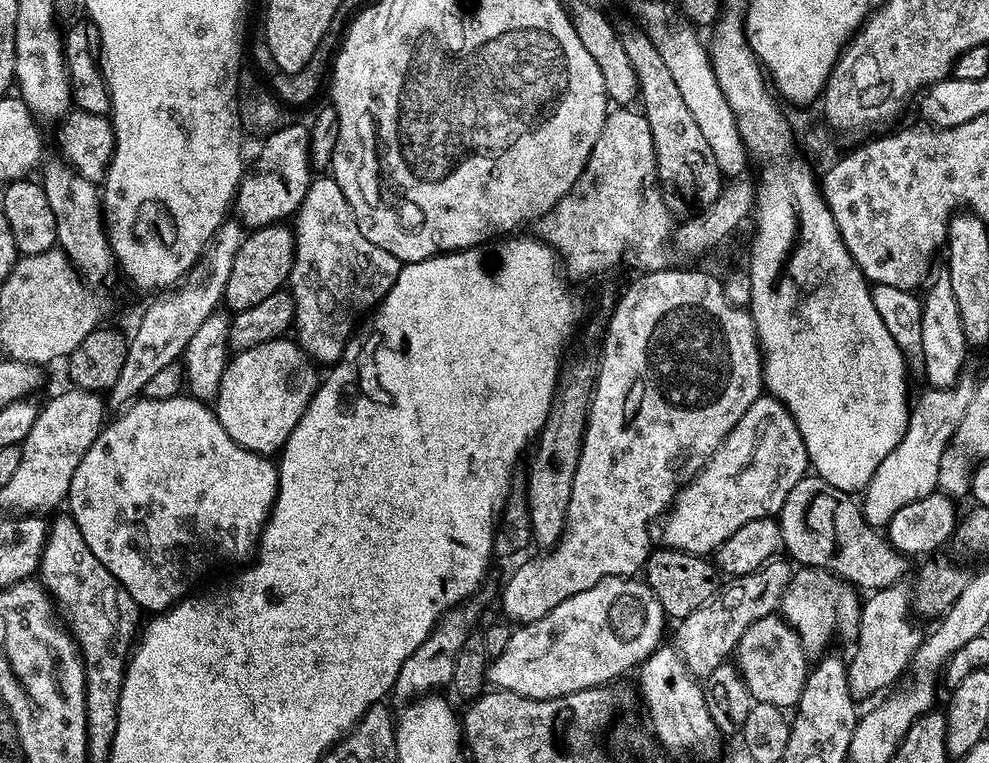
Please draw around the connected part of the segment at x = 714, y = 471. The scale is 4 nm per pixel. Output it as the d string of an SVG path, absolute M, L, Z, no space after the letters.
M762 394L742 414L738 426L730 430L730 434L718 446L718 450L704 463L704 468L688 484L681 488L676 499L672 501L663 517L663 543L679 552L689 552L695 556L707 557L740 526L752 519L775 517L779 513L782 502L786 502L786 494L794 490L794 486L803 476L809 475L810 465L806 454L806 442L802 442L802 434L794 422L794 418L786 410L782 402L772 396Z

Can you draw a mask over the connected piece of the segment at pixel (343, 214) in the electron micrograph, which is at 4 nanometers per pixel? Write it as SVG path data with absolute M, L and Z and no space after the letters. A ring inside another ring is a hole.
M328 174L317 175L306 190L306 198L294 217L294 235L294 266L288 275L288 284L296 307L294 336L304 353L317 365L331 366L339 360L348 341L357 331L361 323L360 316L367 317L394 286L402 262L394 258L394 254L382 250L382 246L374 246L374 242L370 242L370 238L366 238L362 230L358 230L358 222L350 210L346 194L342 194L338 182Z

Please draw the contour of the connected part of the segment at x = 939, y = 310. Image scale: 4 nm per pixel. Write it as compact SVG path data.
M940 274L934 280L927 285L928 293L922 296L922 350L925 351L923 379L934 388L953 388L957 380L961 379L963 372L960 371L964 368L970 345L962 330L962 318L958 314L958 302L954 302L950 278L947 274Z

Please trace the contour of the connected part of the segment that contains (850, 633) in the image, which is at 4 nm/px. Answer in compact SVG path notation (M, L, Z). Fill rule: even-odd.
M797 567L781 596L778 609L782 619L796 632L801 646L808 654L820 654L837 632L840 636L855 637L859 628L861 597L857 589L839 576L833 576L824 568Z

